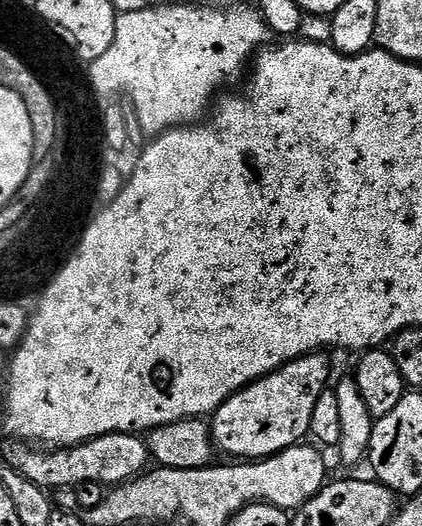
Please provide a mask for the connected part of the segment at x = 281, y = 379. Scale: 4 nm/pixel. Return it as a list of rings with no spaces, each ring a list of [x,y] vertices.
[[[323,353],[303,355],[272,375],[266,375],[243,387],[235,395],[230,395],[216,409],[209,423],[216,448],[222,454],[224,451],[227,457],[254,461],[268,459],[270,455],[277,455],[287,447],[294,447],[306,440],[303,438],[308,438],[311,430],[317,397],[321,397],[321,393],[328,390],[332,382],[331,363],[325,356]]]

